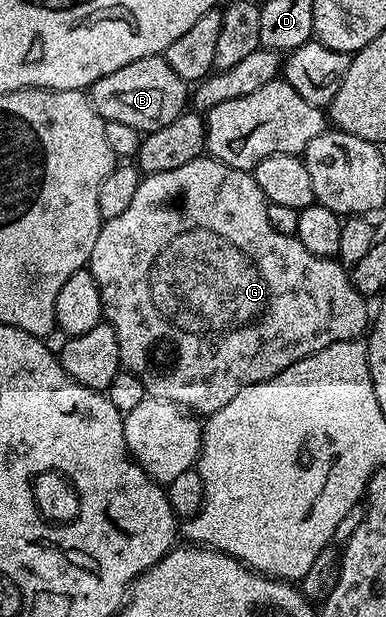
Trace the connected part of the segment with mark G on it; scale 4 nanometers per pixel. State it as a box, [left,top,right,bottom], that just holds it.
[86,155,370,415]

